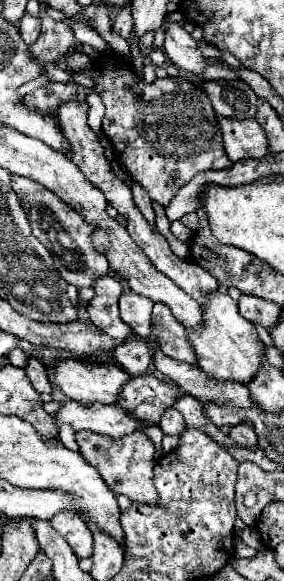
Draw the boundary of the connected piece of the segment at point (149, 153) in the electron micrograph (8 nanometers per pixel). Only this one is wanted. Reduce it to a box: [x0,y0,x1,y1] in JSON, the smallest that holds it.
[67,52,233,208]

